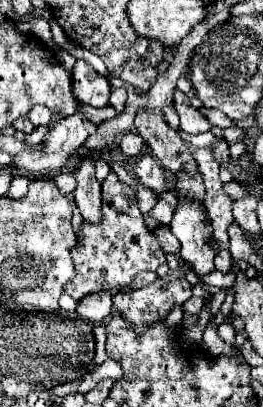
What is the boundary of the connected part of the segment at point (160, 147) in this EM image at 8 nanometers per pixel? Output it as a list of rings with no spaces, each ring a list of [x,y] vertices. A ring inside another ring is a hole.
[[[142,110],[134,120],[136,132],[146,140],[152,154],[176,174],[176,170],[188,170],[188,166],[198,166],[188,142],[184,142],[176,130],[172,130],[162,110]]]

